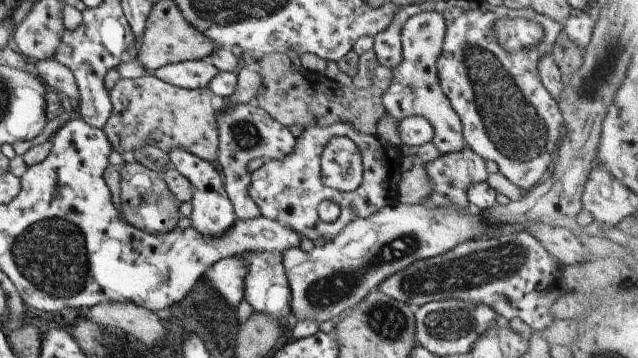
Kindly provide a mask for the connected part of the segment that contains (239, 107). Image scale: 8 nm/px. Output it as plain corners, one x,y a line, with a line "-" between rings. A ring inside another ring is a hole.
248,103
227,106
216,112
219,150
216,165
221,170
224,188
230,197
237,218
246,220
261,216
259,206
251,201
245,186
245,167
249,161
264,157
265,161
283,159
295,145
296,137
287,126
273,119
263,108
253,107

